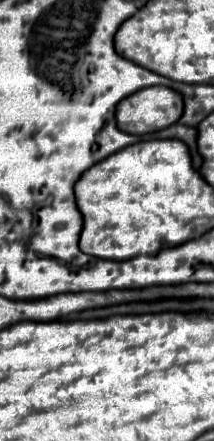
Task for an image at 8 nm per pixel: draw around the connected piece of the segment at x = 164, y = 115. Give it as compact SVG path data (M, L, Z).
M146 87L124 97L116 107L116 121L124 133L144 135L160 131L180 119L182 97L168 87Z

